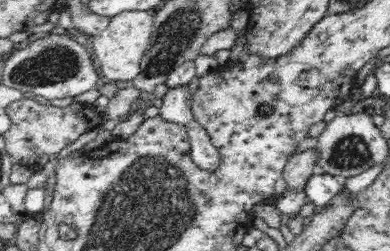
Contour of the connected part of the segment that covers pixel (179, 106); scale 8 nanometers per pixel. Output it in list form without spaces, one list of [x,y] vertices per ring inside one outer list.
[[[188,84],[169,88],[162,97],[162,101],[163,104],[159,113],[161,119],[177,124],[193,122],[192,93]]]

